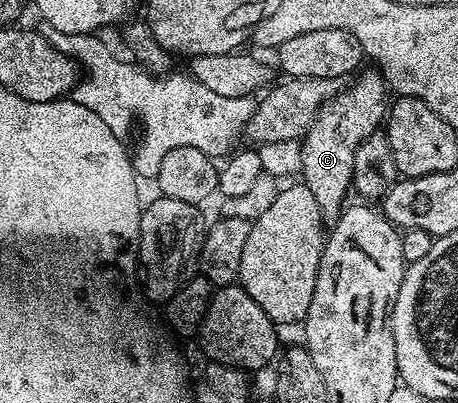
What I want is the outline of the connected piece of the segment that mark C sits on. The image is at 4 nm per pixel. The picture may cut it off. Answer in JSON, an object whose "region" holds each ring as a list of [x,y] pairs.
{"region":[[[377,69],[360,70],[354,76],[353,82],[339,95],[328,100],[315,115],[311,127],[301,139],[300,166],[302,182],[313,189],[313,197],[317,197],[317,203],[321,205],[321,213],[328,224],[335,224],[339,219],[340,211],[344,210],[348,202],[347,191],[352,190],[351,178],[353,177],[353,157],[365,137],[376,134],[384,126],[389,110],[389,88],[383,79],[383,75]]]}

